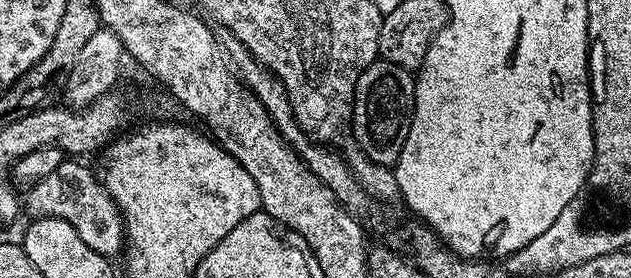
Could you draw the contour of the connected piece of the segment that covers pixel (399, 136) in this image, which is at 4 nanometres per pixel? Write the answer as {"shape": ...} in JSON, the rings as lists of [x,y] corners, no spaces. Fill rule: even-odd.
{"shape":[[[376,60],[359,72],[359,78],[355,82],[351,133],[355,136],[355,142],[365,152],[365,156],[369,156],[369,160],[379,162],[382,166],[390,167],[395,159],[398,158],[399,149],[403,147],[403,139],[409,125],[409,115],[413,109],[414,100],[415,79],[412,71],[403,70],[399,66],[394,66],[391,62]]]}

